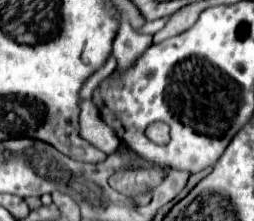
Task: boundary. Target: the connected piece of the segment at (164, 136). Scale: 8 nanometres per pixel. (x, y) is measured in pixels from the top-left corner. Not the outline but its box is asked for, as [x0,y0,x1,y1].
[146,122,170,144]

